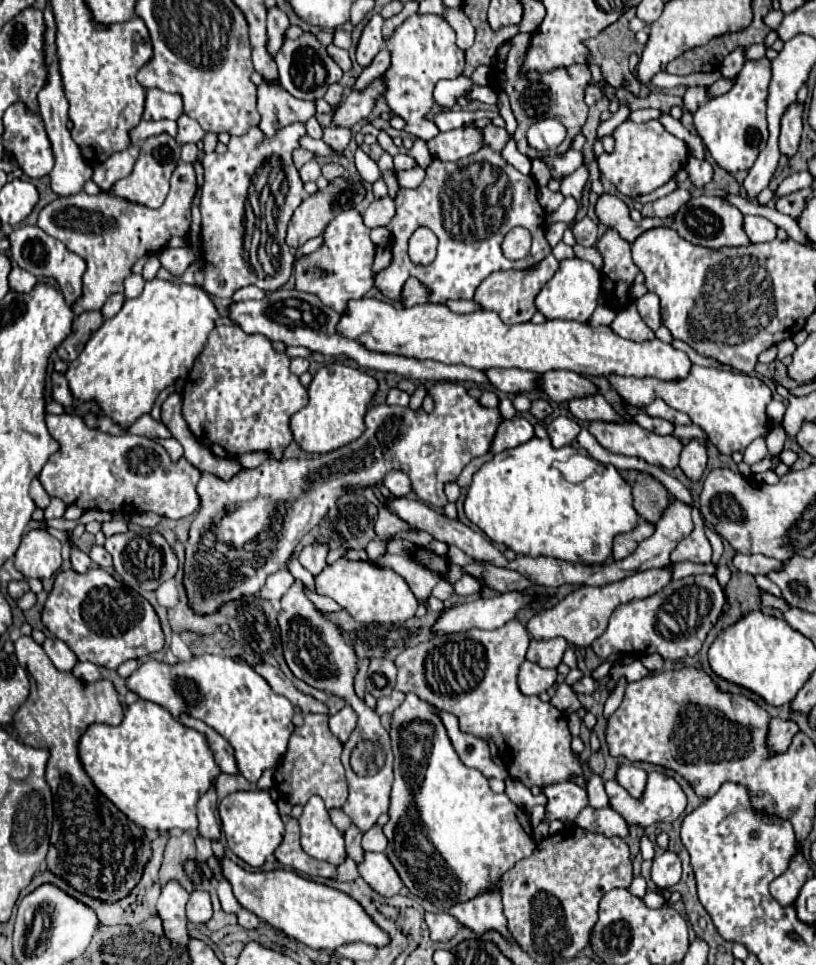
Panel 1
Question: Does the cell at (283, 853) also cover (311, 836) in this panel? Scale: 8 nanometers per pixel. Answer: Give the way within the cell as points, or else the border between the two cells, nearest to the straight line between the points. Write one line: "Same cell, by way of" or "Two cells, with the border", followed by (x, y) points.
Two cells, with the border (298, 820), (301, 829), (302, 849), (308, 855), (311, 855), (316, 859), (327, 861), (328, 863), (333, 863), (337, 866)

